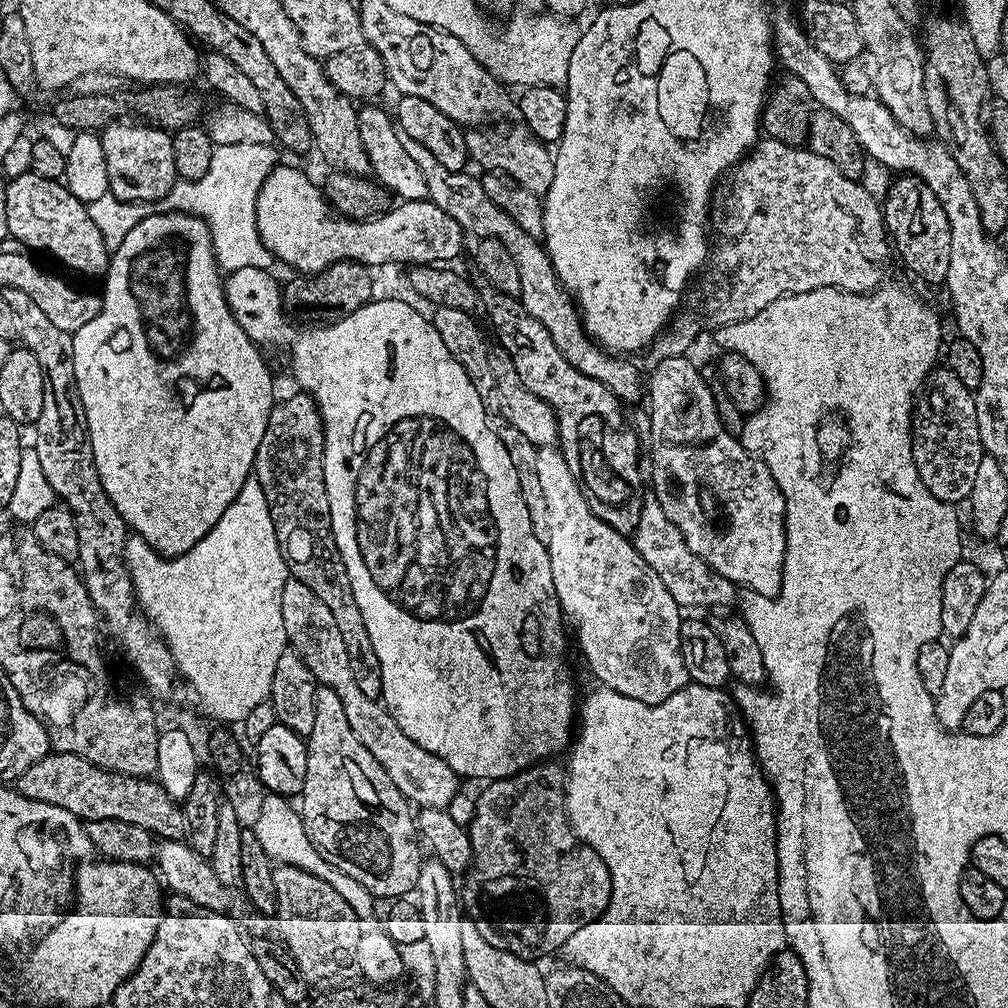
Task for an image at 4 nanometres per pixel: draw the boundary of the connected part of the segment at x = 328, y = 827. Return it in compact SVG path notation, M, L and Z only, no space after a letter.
M332 688L316 689L314 730L306 743L306 782L298 797L298 811L310 842L330 866L338 866L354 882L362 882L373 897L407 897L415 889L422 863L413 805L390 782L390 774L378 766L378 758L358 742Z

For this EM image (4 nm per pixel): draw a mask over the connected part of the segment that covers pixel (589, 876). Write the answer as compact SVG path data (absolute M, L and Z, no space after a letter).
M556 762L533 764L532 767L526 768L513 776L485 783L481 787L484 789L478 792L476 796L474 818L466 828L470 838L470 846L473 847L471 867L468 868L466 875L463 877L465 879L464 884L462 880L462 907L467 919L478 930L478 934L482 934L482 938L486 938L486 942L490 942L490 946L498 946L498 950L506 950L510 954L522 957L523 960L533 962L539 961L541 959L539 956L548 956L551 952L559 953L565 942L574 938L574 933L579 928L587 924L594 924L606 910L612 893L612 875L606 866L606 862L602 862L602 858L598 858L598 854L589 844L582 843L572 829L572 823L569 822L564 809L566 772L561 765L559 768L558 765L552 763Z

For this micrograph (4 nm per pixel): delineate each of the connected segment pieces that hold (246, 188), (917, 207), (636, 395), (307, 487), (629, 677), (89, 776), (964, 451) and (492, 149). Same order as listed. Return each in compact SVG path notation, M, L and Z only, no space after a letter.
M242 142L241 145L216 146L212 150L210 170L206 170L202 178L177 179L176 185L165 196L149 204L126 202L109 194L88 205L88 213L94 226L98 226L98 234L102 234L102 242L106 242L109 253L122 246L122 238L126 238L126 234L130 234L130 230L134 230L142 218L159 212L191 212L207 222L212 231L212 249L216 262L225 273L242 270L242 266L271 269L274 257L258 234L256 203L262 182L266 182L272 169L277 167L275 151L277 149L272 144L250 145Z
M900 174L889 183L888 195L883 197L884 227L888 229L894 252L920 280L928 284L943 285L950 270L950 222L942 202L926 186L924 180L911 174Z
M399 130L398 138L402 146L409 152L409 157L417 163L425 175L428 199L434 201L440 210L444 210L454 222L458 222L463 231L475 239L494 239L502 242L517 267L520 295L523 306L550 333L554 346L558 347L562 356L583 376L602 382L622 402L636 402L644 396L644 378L637 368L623 357L614 355L601 348L584 331L582 317L575 299L565 290L560 279L553 270L552 260L537 237L526 234L524 230L501 207L495 206L482 188L481 179L472 177L468 172L452 172L446 170L442 162L405 131Z
M296 390L293 393L293 396L286 397L281 404L279 401L272 405L270 418L266 422L266 434L262 434L262 442L258 442L254 478L262 486L262 494L266 494L270 518L274 522L280 548L284 551L284 560L288 563L291 579L302 582L302 586L310 586L310 590L314 590L319 600L330 609L330 614L334 614L334 623L342 634L346 654L350 654L350 670L354 670L354 682L358 682L366 698L380 700L382 666L378 662L378 654L374 654L366 622L362 622L362 610L358 610L358 602L354 602L350 578L346 574L346 566L342 562L332 533L330 498L326 498L324 481L324 423L320 417L320 407L317 406L316 399L307 392Z
M540 446L536 449L536 466L538 469L538 483L542 486L542 494L546 498L546 506L550 510L550 538L546 542L548 545L548 557L550 558L550 574L554 578L554 590L560 600L561 613L576 627L576 640L580 643L580 652L584 655L584 660L588 663L588 668L597 676L599 683L610 690L618 690L626 698L634 698L638 702L647 704L661 704L670 694L682 690L690 683L686 662L682 658L680 649L680 626L682 623L682 609L679 604L670 598L670 590L662 586L662 578L650 570L650 566L638 554L635 544L625 533L614 530L602 518L598 518L590 510L588 497L584 495L583 490L578 486L574 474L570 474L570 466L566 466L566 458L556 446Z
M49 751L34 766L26 766L23 774L16 777L14 787L26 798L34 798L34 802L50 802L50 806L70 810L82 822L117 819L134 823L160 840L184 840L188 834L183 807L171 800L155 779L111 772L78 754Z
M946 366L929 372L912 406L912 457L922 486L934 498L956 506L967 501L977 467L986 455L980 440L973 389L962 386L958 374Z
M476 126L465 131L464 141L468 147L468 155L473 161L481 164L481 169L495 170L514 178L530 194L544 197L550 190L550 182L554 182L554 156L549 145L541 144L535 136L527 131L503 132L500 126Z

